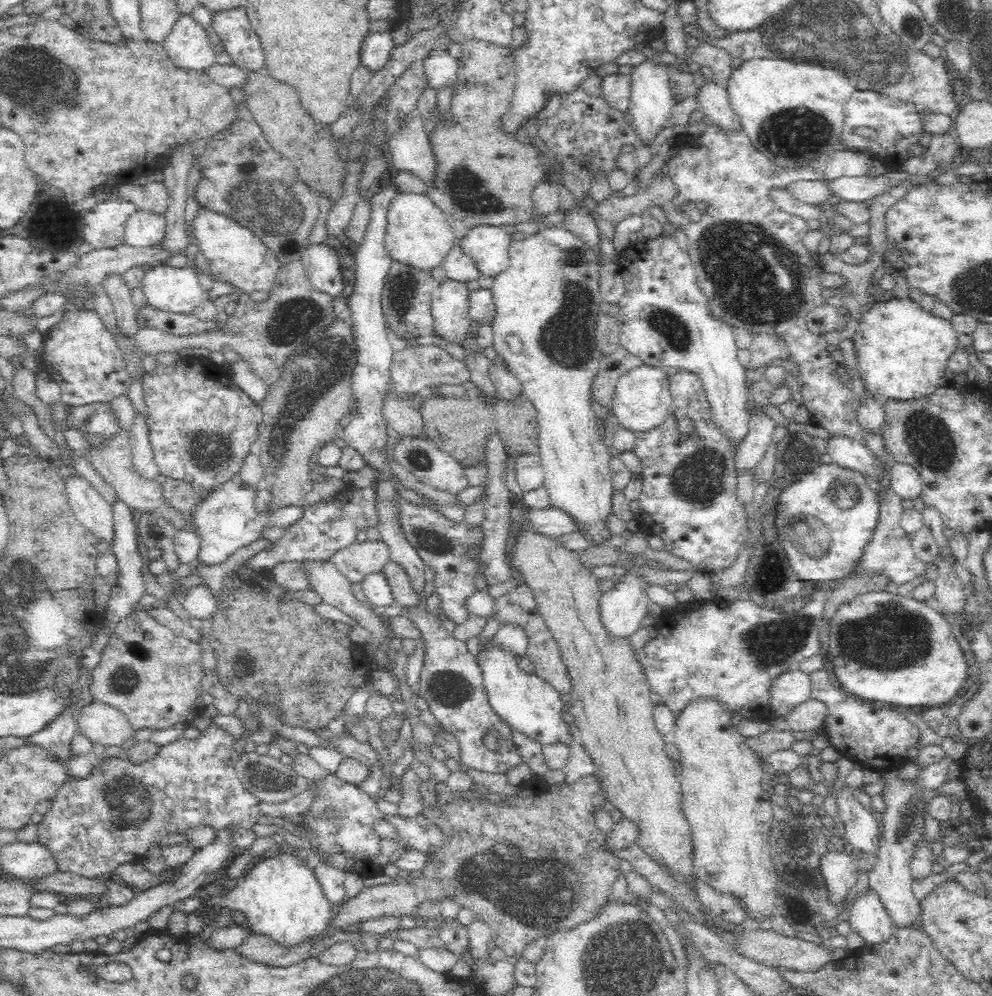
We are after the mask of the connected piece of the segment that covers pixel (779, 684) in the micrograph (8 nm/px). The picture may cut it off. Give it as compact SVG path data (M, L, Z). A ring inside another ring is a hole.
M800 670L789 671L775 678L771 687L773 712L786 718L812 699L811 677Z

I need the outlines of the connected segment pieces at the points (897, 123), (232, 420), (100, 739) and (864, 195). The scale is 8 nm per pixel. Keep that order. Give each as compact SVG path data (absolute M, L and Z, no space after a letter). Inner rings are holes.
M855 90L843 106L843 129L840 136L840 146L848 153L866 155L880 162L889 172L904 172L906 164L914 158L916 146L920 146L927 134L924 124L928 116L924 109L915 104L900 101L874 91ZM858 126L868 126L876 130L874 140L864 139L854 133Z
M196 352L192 356L180 357L174 364L154 362L152 370L146 371L142 379L142 400L155 463L162 476L189 484L193 492L192 516L182 528L177 529L174 546L180 562L194 563L201 543L193 514L195 507L208 500L212 494L216 494L222 484L237 481L244 460L255 450L259 440L264 405L262 401L252 400L250 395L236 384L223 365L216 364L209 356L196 355Z
M95 701L81 710L76 719L76 728L92 746L104 748L126 747L135 732L120 710Z
M839 177L825 182L830 198L844 202L864 202L886 192L886 181L878 177Z

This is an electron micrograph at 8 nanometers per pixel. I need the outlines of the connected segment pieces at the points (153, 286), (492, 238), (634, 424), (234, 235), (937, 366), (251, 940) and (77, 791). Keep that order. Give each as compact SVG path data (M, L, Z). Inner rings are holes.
M156 264L155 266L148 267L143 275L141 288L144 296L150 305L158 311L190 315L198 305L207 300L206 292L202 290L198 277L189 267L175 268Z
M479 225L456 241L456 245L472 259L482 276L489 277L504 272L509 265L510 236L502 227Z
M650 365L638 366L623 374L615 384L610 407L618 426L632 433L648 432L666 420L672 404L669 372Z
M201 207L194 219L194 233L199 242L199 250L204 255L205 264L208 265L206 272L215 281L232 286L238 293L252 294L253 292L270 293L272 286L277 282L278 272L282 263L278 257L248 229L240 227L236 222Z
M898 299L875 304L872 310L858 315L860 320L851 342L855 350L855 370L864 384L867 398L873 398L876 402L882 403L882 406L888 400L910 402L934 394L938 387L948 382L948 359L960 348L957 341L958 333L950 322L934 318L913 301Z
M248 933L243 936L242 942L233 948L233 953L248 962L286 968L310 956L308 953L310 948L312 946L304 944L302 948L296 948L290 954L285 954L281 948L277 948L271 942L267 942L263 936Z
M212 723L211 726L196 739L187 739L186 735L183 735L173 742L158 746L159 749L156 751L152 760L139 764L139 766L132 767L132 764L125 762L122 755L116 758L104 759L103 764L105 764L105 768L107 768L107 774L94 774L92 778L82 778L82 780L69 780L68 778L64 787L60 788L54 795L54 798L51 798L51 808L47 812L41 814L41 820L36 826L38 834L38 836L36 836L37 843L48 852L49 858L53 860L56 869L98 878L98 876L104 873L110 873L122 864L129 863L130 860L134 860L136 856L142 856L147 848L150 847L150 844L158 844L165 835L175 832L181 833L186 827L204 824L218 829L226 828L229 825L241 825L244 826L244 828L252 828L256 817L260 816L259 810L257 810L259 801L251 792L244 789L244 786L236 777L234 763L236 757L231 749L234 742L234 737Z

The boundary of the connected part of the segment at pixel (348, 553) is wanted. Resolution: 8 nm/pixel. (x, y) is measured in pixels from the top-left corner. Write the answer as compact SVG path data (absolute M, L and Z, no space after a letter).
M367 540L338 552L332 562L344 580L362 584L367 576L380 572L388 559L389 552L383 542Z

